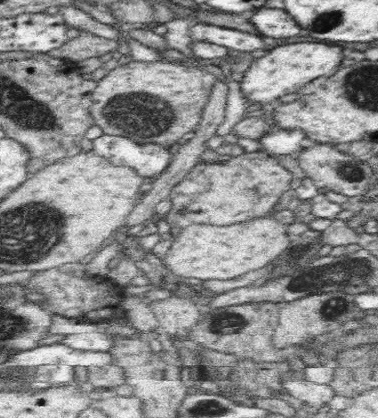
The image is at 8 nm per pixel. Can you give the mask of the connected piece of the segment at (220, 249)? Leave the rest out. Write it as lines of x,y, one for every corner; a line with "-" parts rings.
269,216
244,220
229,227
193,223
172,235
171,247
161,263
165,265
165,273
171,272
180,278
233,279
271,264
289,247
289,238
287,226

